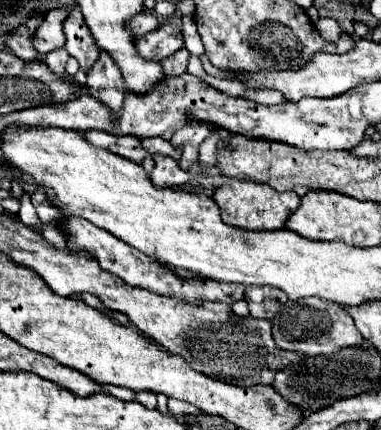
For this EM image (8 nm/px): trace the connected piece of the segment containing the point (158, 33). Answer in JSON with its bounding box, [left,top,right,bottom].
[135,23,183,61]

